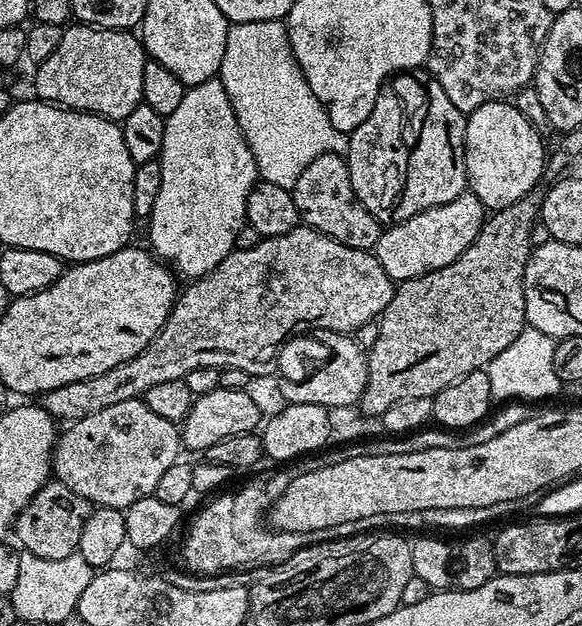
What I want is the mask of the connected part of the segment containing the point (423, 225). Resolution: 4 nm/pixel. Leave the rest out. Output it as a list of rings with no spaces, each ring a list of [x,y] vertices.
[[[465,194],[454,198],[454,202],[434,206],[414,214],[409,220],[385,227],[376,243],[374,255],[380,260],[394,282],[412,280],[424,272],[433,272],[442,266],[450,266],[473,244],[485,227],[486,208],[479,197]]]

